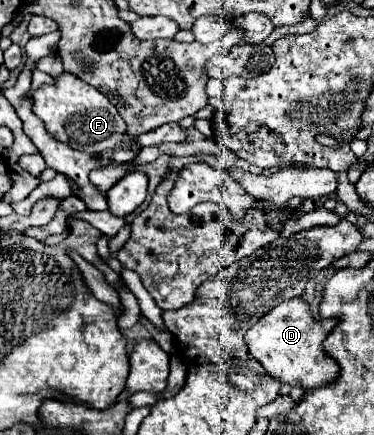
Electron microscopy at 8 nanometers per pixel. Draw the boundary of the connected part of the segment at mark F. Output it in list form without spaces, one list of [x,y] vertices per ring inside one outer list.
[[[66,71],[52,79],[54,79],[52,85],[40,85],[32,93],[32,97],[34,113],[44,121],[46,131],[54,139],[86,153],[102,153],[122,143],[122,139],[126,137],[126,123],[106,95],[102,95],[92,85],[84,83],[82,79]]]

